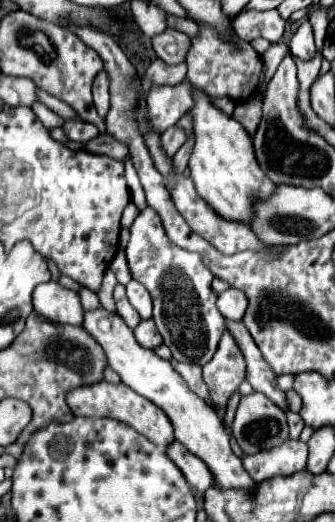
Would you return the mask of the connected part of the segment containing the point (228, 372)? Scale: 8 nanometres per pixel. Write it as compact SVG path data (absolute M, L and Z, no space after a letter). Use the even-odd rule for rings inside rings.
M224 331L218 343L218 351L214 353L212 361L208 361L202 367L202 371L204 371L204 381L208 385L208 391L210 391L212 409L220 415L220 419L224 419L226 403L230 395L244 381L244 359L232 335L228 335L228 331Z

